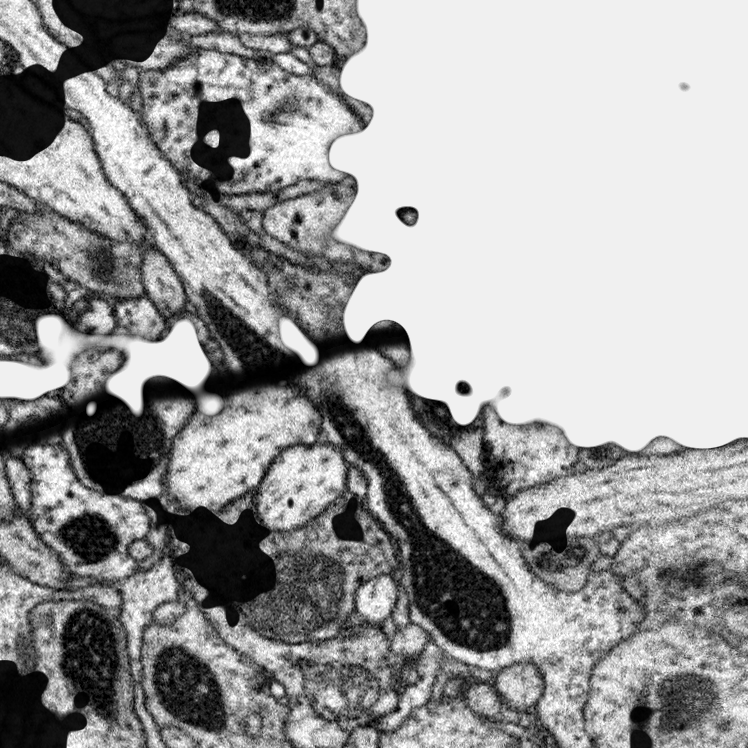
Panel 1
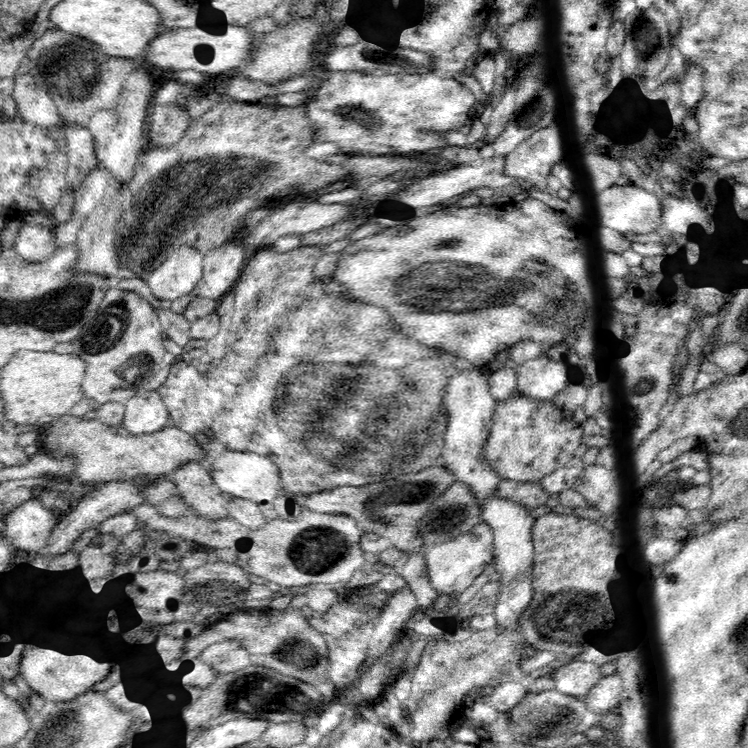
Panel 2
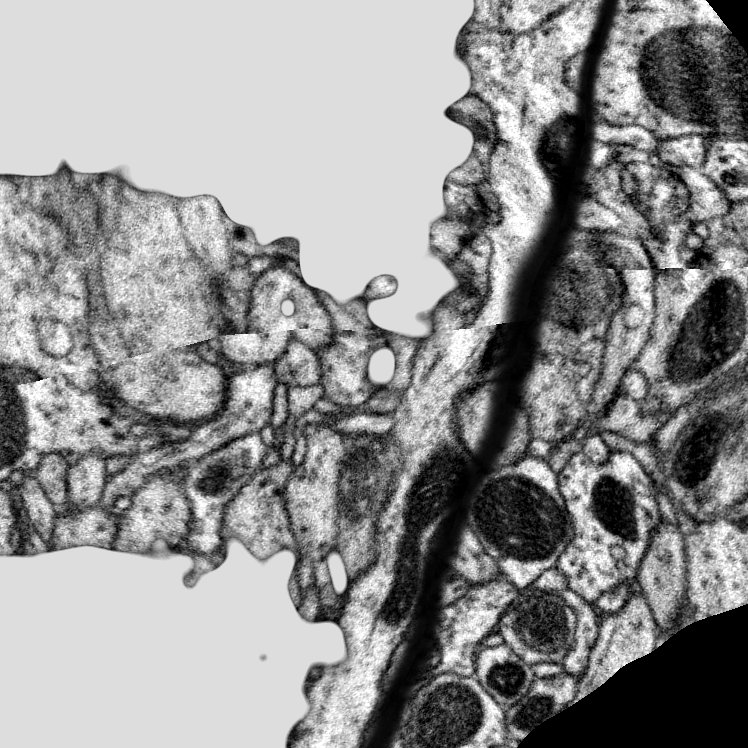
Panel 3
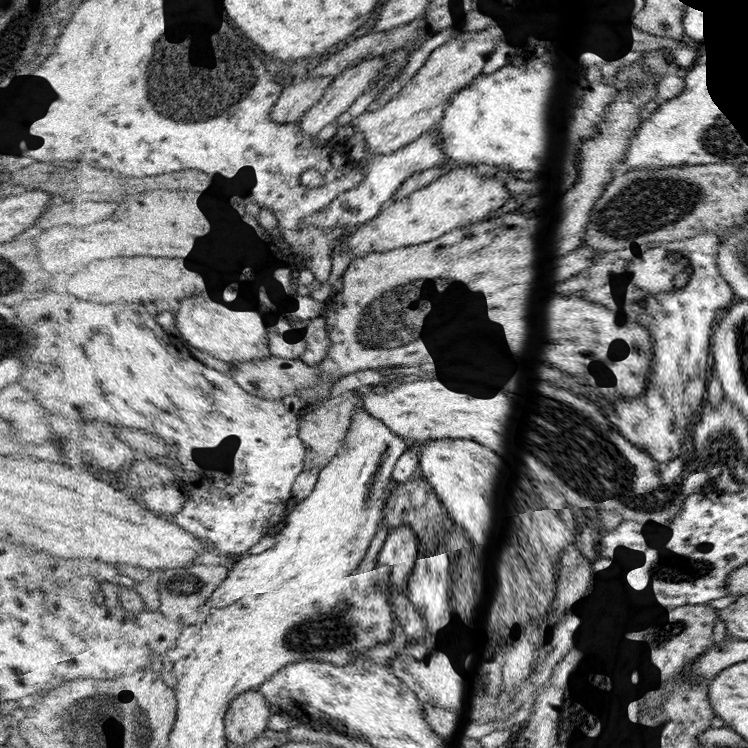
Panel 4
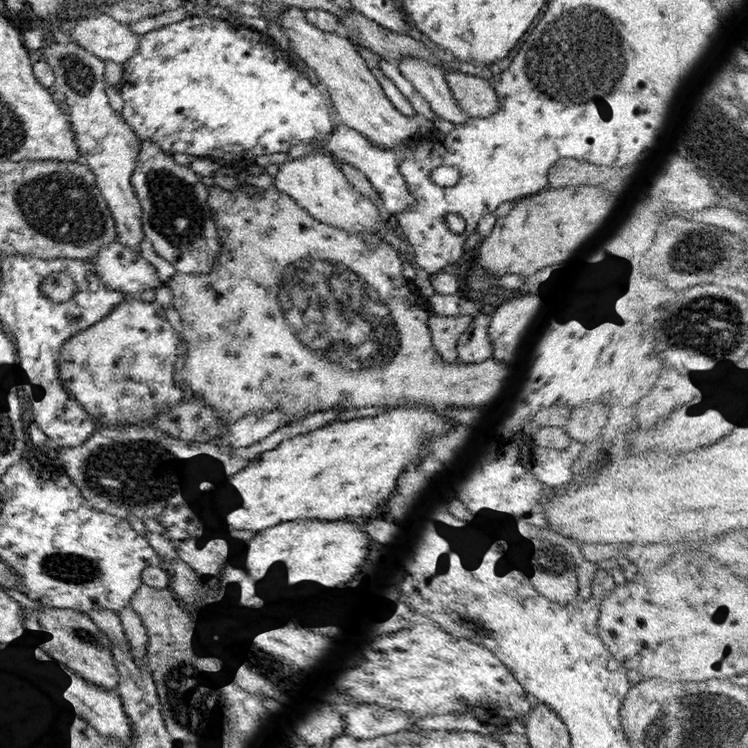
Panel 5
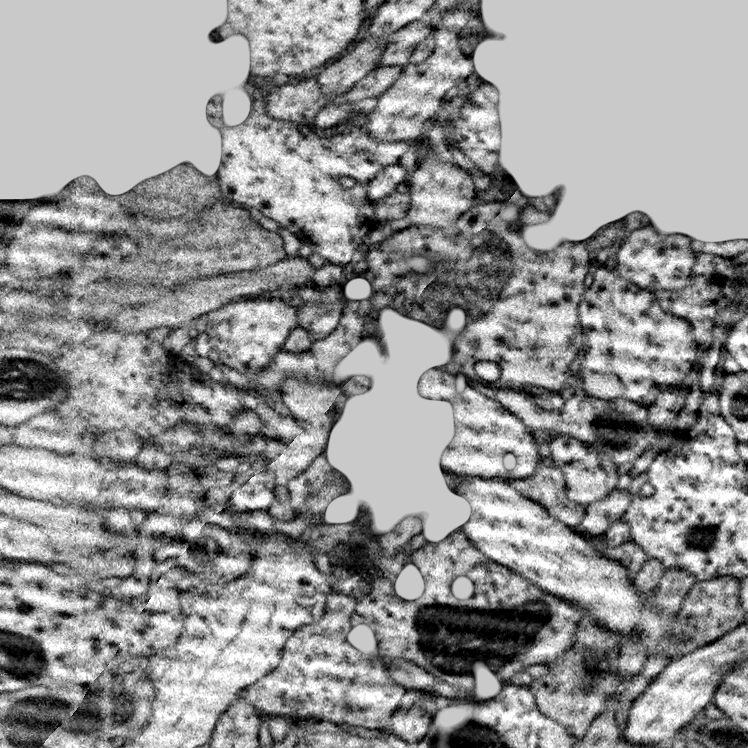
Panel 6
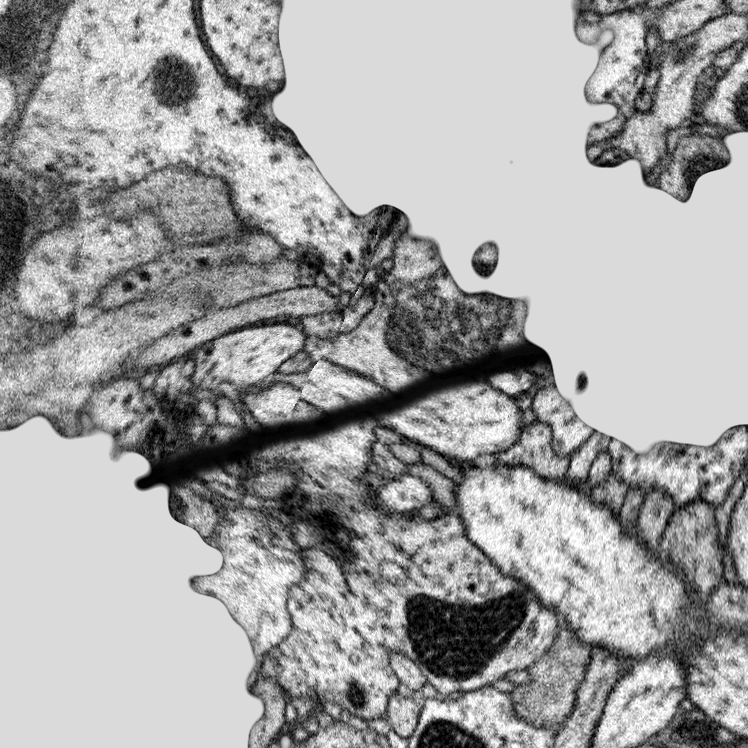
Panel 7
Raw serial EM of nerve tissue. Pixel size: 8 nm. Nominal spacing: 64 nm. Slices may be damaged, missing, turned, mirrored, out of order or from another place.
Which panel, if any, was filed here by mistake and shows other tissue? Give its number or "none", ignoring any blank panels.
2

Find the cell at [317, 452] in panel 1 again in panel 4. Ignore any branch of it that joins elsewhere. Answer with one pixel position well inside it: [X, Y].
[470, 477]

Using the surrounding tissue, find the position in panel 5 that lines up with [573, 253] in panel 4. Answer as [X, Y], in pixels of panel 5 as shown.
[126, 259]

